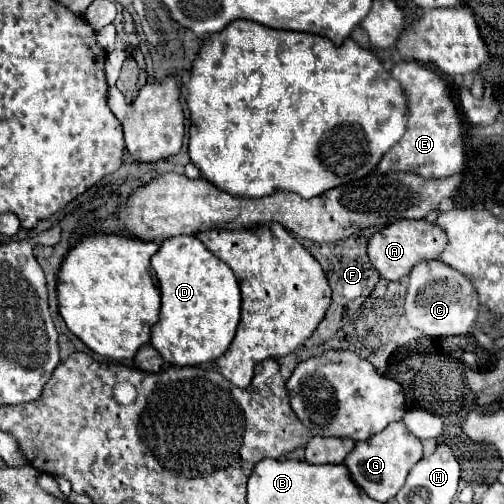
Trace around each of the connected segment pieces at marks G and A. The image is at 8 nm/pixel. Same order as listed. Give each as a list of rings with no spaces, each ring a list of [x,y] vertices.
[[[395,422],[389,424],[383,432],[371,436],[371,440],[357,442],[353,452],[347,456],[345,466],[349,468],[355,484],[367,496],[371,496],[377,502],[389,502],[401,490],[409,470],[421,460],[421,456],[423,456],[421,440],[415,434],[411,434],[403,422]]]
[[[399,220],[383,230],[377,230],[367,244],[367,256],[371,264],[377,268],[381,278],[385,280],[401,280],[411,272],[411,268],[421,260],[439,258],[447,244],[447,236],[443,230],[439,230],[435,224],[429,224],[425,220]]]

